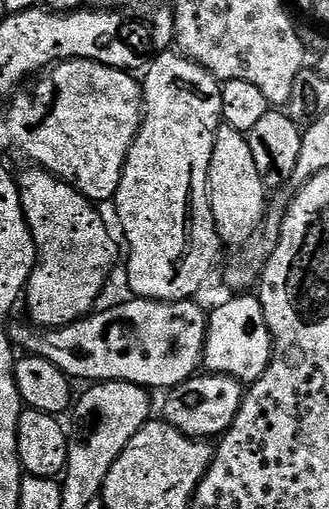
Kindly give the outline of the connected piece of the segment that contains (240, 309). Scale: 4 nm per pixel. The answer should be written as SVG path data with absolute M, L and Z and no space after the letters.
M257 294L238 295L209 312L202 367L212 375L227 375L243 385L255 383L268 369L274 355L274 339L264 321L264 311Z

